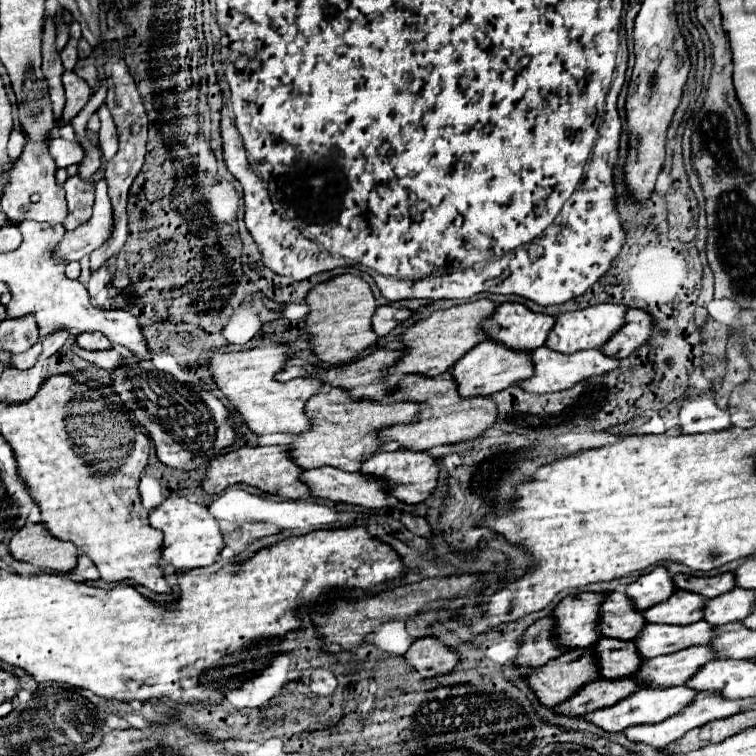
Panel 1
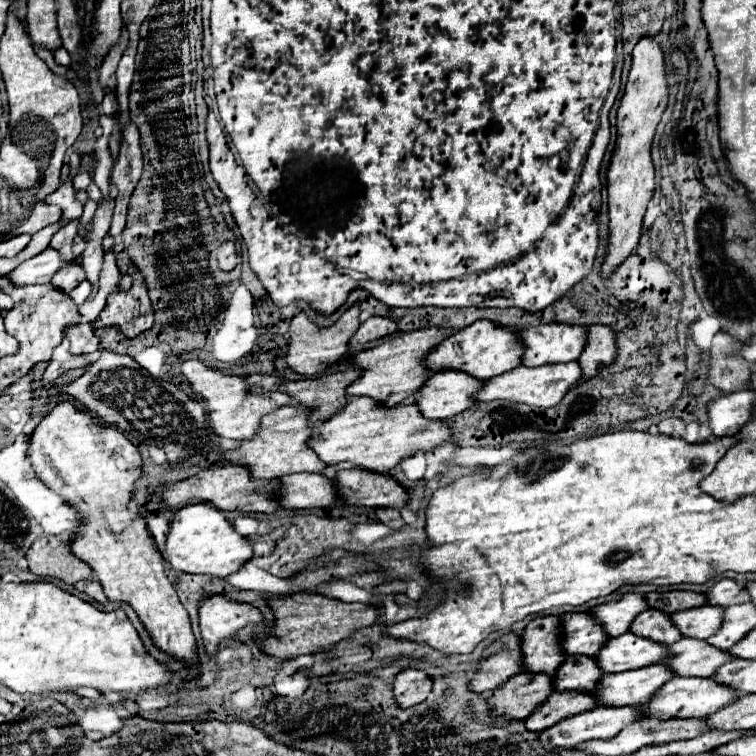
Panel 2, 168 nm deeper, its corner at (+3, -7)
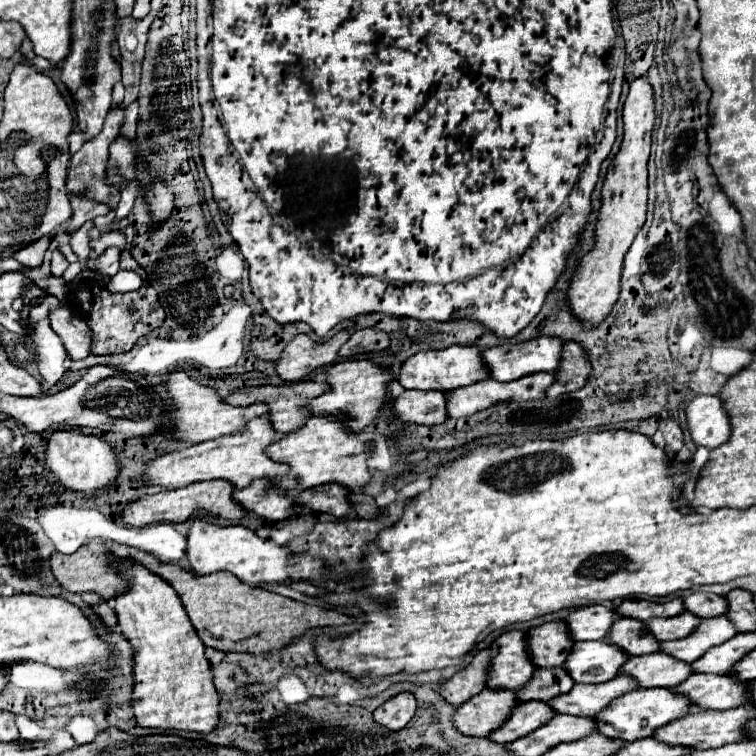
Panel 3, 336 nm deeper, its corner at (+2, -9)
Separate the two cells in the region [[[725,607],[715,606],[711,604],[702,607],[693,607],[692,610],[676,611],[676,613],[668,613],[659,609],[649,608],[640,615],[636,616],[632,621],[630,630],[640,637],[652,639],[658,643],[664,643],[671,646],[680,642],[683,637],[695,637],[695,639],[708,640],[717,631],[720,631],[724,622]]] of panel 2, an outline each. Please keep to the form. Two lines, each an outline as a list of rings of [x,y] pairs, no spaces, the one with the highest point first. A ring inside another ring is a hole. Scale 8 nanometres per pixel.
[[[707,604],[692,610],[676,611],[671,617],[683,637],[708,640],[723,626],[724,613],[725,607]]]
[[[649,608],[637,615],[635,621],[632,621],[630,630],[640,637],[664,643],[669,647],[683,638],[679,627],[673,623],[671,613],[655,608]]]

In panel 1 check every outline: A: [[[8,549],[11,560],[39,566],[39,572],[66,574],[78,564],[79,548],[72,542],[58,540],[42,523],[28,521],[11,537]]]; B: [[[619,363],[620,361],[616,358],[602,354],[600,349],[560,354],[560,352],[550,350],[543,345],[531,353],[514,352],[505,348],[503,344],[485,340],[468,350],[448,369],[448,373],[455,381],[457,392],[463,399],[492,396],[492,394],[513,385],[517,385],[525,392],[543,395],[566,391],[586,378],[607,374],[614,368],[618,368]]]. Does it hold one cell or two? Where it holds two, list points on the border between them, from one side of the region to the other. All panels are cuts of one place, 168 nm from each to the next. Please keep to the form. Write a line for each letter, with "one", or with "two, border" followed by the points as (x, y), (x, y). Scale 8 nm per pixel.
A: one
B: two, border (530, 353), (530, 362), (533, 365), (532, 374), (515, 384)

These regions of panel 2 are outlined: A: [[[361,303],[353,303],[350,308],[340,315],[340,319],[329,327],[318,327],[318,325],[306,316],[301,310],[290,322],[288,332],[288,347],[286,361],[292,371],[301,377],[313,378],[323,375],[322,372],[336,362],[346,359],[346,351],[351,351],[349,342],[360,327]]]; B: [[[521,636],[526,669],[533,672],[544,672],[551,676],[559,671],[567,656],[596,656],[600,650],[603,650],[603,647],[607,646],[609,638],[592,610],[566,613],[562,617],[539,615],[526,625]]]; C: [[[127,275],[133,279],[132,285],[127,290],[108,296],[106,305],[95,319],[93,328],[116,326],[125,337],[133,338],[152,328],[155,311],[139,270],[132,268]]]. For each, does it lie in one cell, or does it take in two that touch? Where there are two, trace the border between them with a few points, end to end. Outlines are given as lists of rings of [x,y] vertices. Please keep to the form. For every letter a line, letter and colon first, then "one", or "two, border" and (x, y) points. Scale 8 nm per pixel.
A: one
B: two, border (561, 617), (562, 646), (567, 655)
C: one

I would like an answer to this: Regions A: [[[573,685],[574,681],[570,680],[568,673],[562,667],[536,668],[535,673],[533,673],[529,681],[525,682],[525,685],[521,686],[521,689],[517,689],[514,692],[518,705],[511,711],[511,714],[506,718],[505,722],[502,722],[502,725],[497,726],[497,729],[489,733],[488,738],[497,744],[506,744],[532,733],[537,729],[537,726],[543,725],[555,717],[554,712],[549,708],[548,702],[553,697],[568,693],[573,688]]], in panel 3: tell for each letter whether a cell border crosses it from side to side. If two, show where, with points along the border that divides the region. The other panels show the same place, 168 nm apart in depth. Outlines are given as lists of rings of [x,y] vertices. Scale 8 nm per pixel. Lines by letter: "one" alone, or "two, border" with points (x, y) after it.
A: two, border (547, 702), (526, 700), (518, 703)

